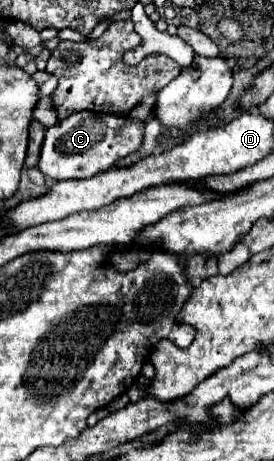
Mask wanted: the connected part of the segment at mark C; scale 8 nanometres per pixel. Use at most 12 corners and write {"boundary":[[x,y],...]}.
{"boundary":[[77,111],[47,129],[37,167],[93,177],[143,145],[143,119]]}

